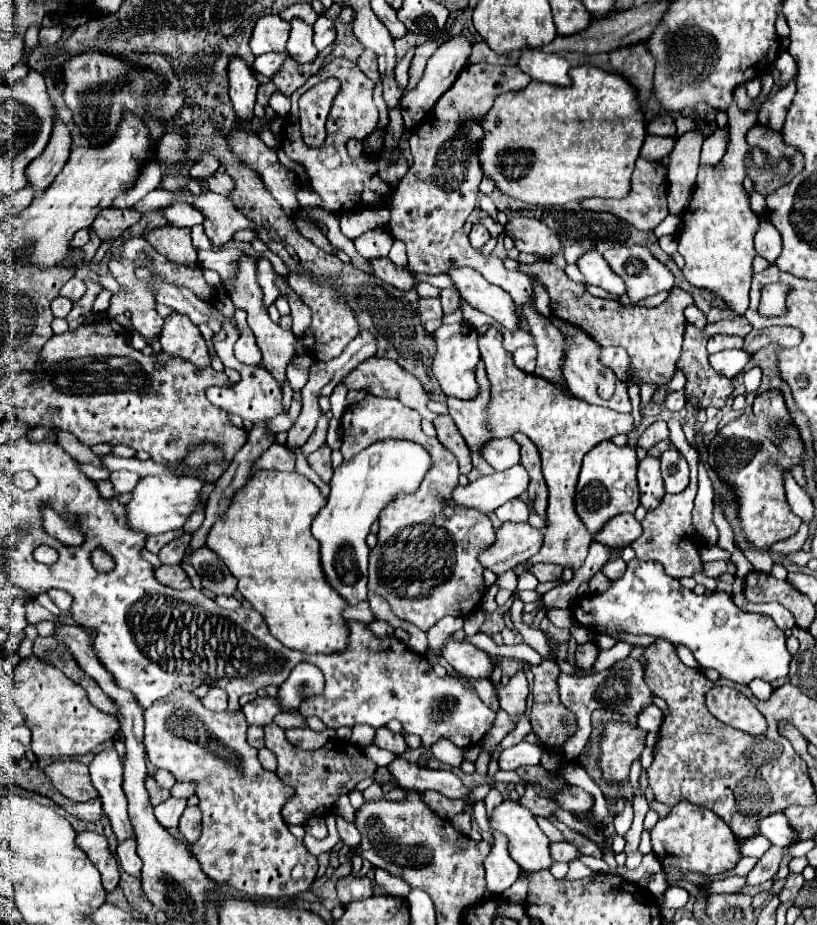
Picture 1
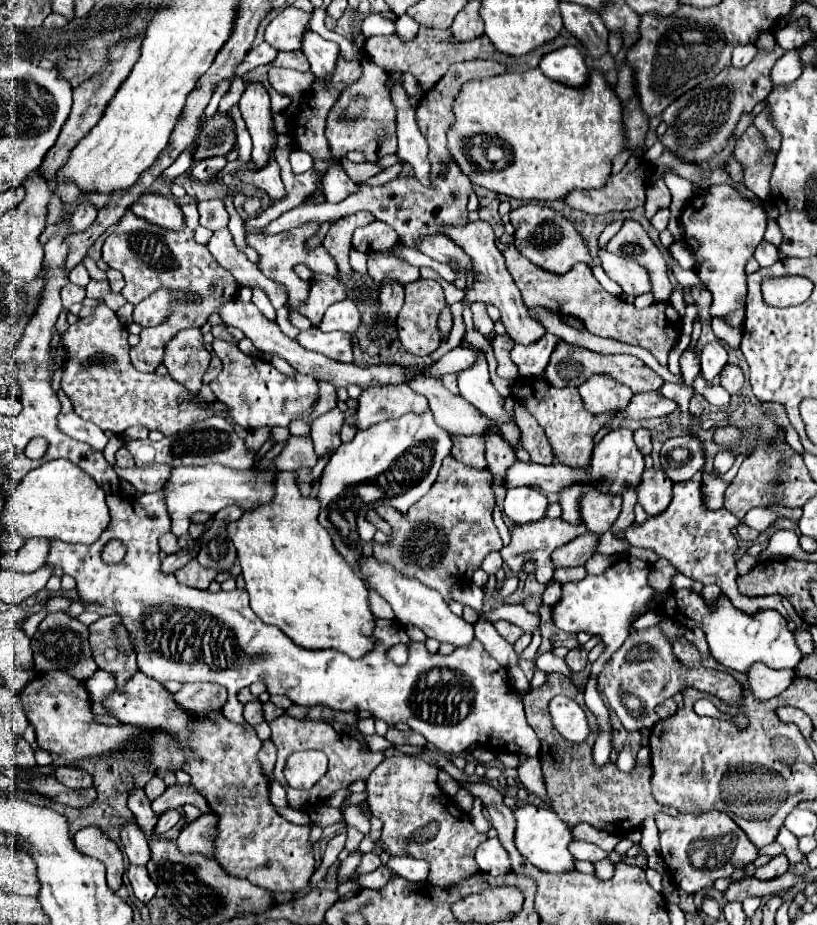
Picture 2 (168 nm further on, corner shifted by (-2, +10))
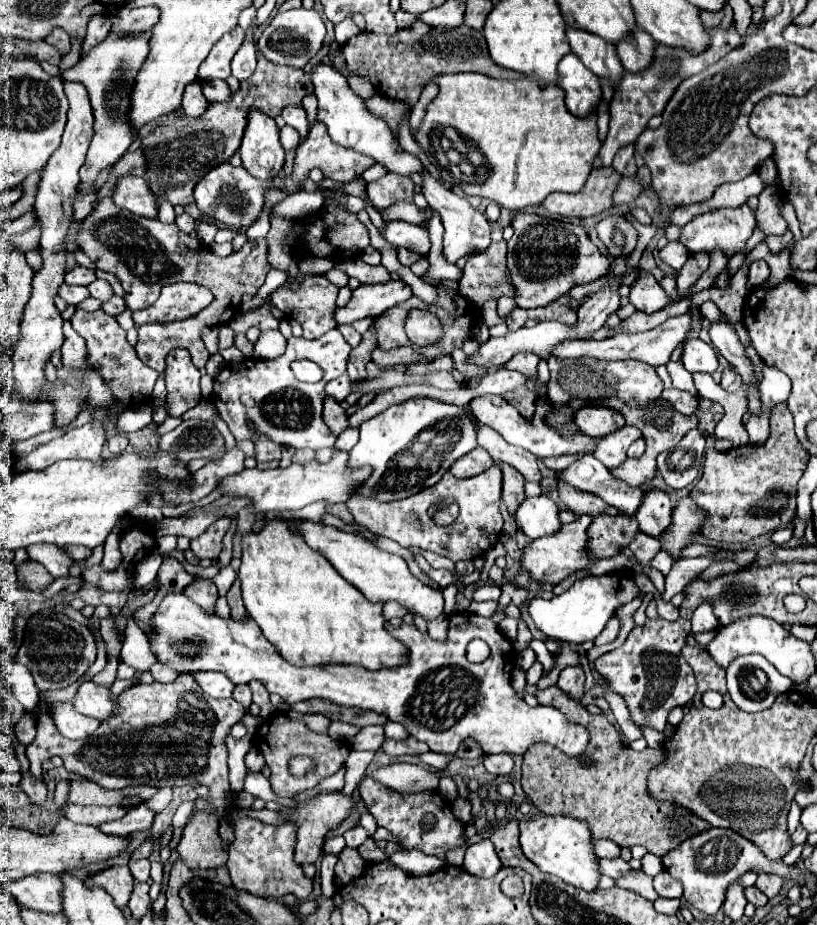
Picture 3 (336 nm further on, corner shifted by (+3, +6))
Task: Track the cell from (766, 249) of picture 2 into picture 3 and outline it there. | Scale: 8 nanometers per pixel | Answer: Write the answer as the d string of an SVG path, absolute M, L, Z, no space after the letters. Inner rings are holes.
M763 260L751 262L749 266L749 274L747 274L747 290L753 292L755 288L763 286L769 280L769 266Z

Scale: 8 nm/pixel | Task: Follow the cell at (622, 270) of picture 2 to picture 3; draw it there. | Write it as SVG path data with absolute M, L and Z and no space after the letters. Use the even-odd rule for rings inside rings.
M639 270L639 280L637 284L631 288L631 304L645 314L653 314L663 310L665 306L669 306L673 300L669 298L669 294L659 286L659 282L649 274Z

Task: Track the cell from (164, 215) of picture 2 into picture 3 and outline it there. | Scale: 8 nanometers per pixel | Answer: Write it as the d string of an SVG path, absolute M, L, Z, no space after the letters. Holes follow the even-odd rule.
M121 176L119 184L115 184L115 192L111 192L111 198L117 206L127 208L133 214L145 218L157 216L155 196L141 176Z

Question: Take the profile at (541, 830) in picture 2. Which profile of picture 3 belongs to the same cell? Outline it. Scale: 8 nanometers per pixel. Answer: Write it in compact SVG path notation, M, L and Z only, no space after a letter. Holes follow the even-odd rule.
M537 816L531 820L519 822L521 830L521 848L523 854L547 874L561 878L563 882L593 892L597 890L601 872L599 872L599 858L593 850L593 834L583 820L567 818L567 816Z

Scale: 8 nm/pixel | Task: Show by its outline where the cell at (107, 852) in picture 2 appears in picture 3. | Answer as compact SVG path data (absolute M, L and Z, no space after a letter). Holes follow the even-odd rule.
M113 866L85 880L87 888L103 888L115 900L117 908L127 906L133 884L135 884L135 878L131 876L127 866Z

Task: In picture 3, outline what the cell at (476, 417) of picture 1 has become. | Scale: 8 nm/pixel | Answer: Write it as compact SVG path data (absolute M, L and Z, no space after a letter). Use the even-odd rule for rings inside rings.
M501 464L503 468L503 502L507 506L507 512L511 518L515 518L515 512L519 504L525 500L525 480L519 476L519 472L507 464Z

